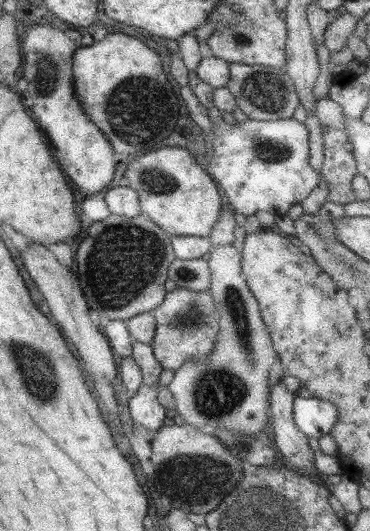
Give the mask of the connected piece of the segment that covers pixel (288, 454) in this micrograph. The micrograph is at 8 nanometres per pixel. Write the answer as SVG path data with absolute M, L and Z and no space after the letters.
M282 380L270 389L270 414L274 421L274 444L284 456L284 462L299 473L321 481L322 474L314 466L314 451L308 445L308 437L298 428L293 417L296 393L288 391Z

